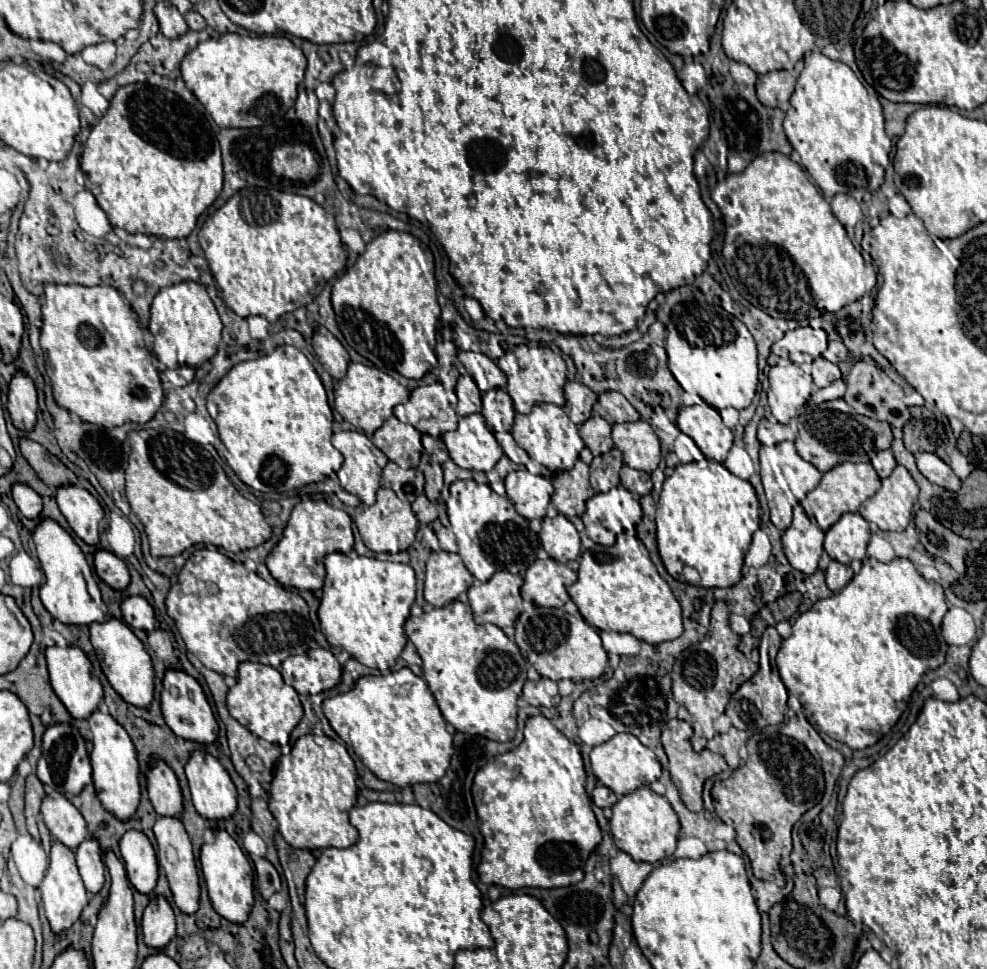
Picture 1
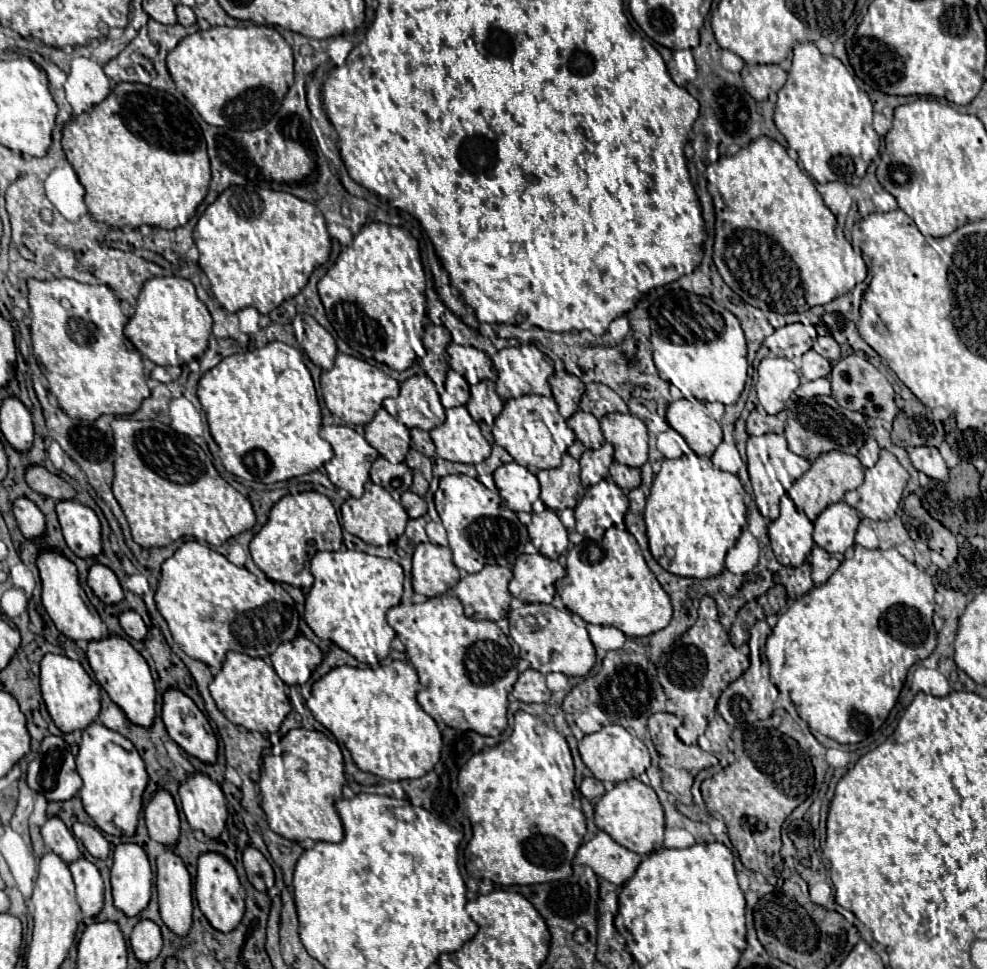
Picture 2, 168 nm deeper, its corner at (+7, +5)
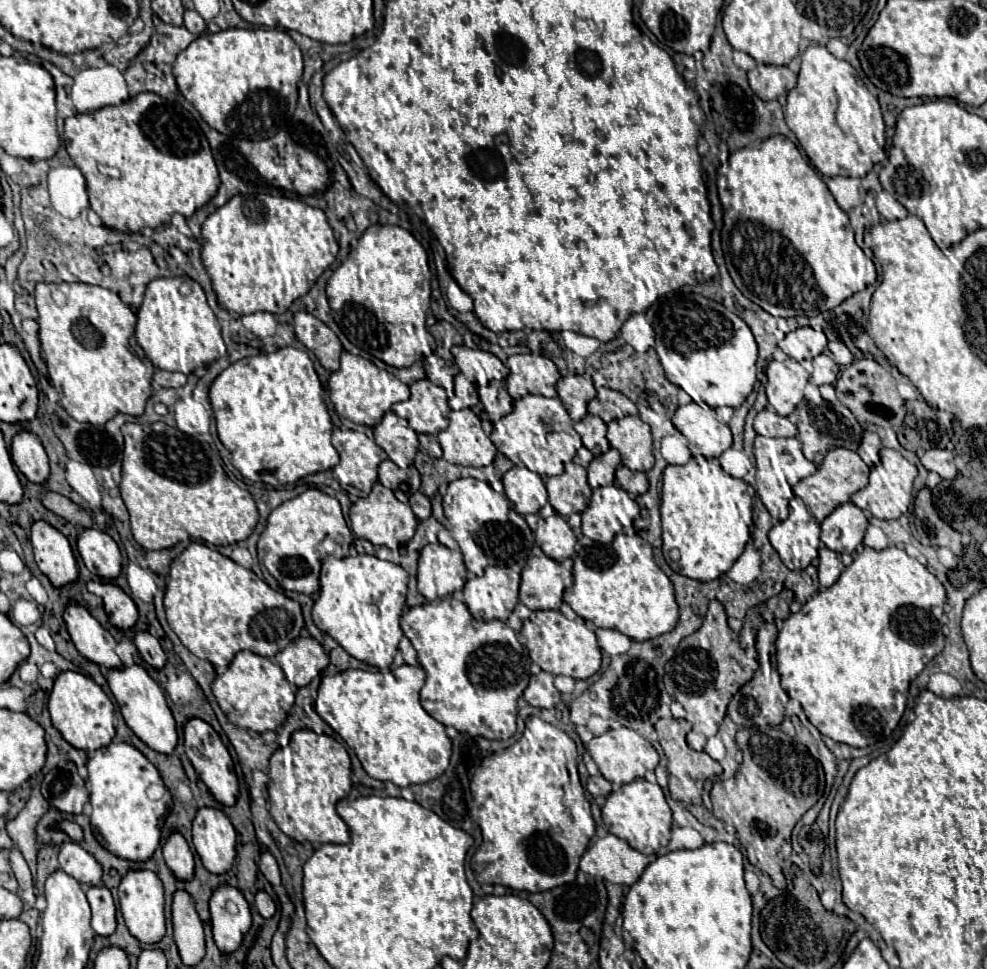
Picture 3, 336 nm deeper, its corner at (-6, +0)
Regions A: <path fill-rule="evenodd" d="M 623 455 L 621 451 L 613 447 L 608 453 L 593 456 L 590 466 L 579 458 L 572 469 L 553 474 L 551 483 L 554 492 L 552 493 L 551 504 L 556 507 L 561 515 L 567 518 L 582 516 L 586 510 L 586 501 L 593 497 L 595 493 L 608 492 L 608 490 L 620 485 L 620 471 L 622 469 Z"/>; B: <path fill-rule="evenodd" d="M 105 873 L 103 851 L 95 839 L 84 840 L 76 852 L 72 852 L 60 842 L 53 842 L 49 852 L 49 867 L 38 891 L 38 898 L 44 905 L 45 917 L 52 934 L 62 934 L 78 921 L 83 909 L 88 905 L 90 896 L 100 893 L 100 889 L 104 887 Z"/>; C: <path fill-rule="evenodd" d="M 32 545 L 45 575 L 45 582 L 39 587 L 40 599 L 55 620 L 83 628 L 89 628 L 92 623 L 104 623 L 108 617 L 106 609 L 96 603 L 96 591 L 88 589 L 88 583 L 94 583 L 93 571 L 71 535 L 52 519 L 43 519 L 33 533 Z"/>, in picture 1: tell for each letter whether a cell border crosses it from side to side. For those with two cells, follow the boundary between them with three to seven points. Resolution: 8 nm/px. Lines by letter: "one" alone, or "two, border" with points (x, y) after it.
A: two, border (590, 466), (588, 479), (590, 486), (595, 492)
B: two, border (75, 852), (76, 869), (79, 872), (84, 889), (90, 895)
C: one

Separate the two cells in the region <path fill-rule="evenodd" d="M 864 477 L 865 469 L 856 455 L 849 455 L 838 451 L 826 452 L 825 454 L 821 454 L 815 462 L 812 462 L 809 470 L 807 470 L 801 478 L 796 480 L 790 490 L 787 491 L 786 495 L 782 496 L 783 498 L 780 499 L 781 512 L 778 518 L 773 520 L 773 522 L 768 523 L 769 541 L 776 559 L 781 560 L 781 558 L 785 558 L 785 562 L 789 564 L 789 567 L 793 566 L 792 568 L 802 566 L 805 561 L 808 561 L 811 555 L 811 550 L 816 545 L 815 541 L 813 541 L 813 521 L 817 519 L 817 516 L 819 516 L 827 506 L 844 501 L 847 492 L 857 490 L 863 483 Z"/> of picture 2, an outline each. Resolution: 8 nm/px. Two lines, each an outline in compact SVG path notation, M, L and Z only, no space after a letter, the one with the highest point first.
M838 451L826 452L821 454L815 462L811 463L809 470L796 480L786 495L791 497L797 510L805 513L807 518L813 523L827 506L844 501L847 492L857 490L863 483L864 477L865 469L856 455Z
M782 497L778 518L768 523L769 541L777 560L785 558L789 567L797 568L809 560L816 545L813 541L814 524L805 513L797 510L791 497Z

